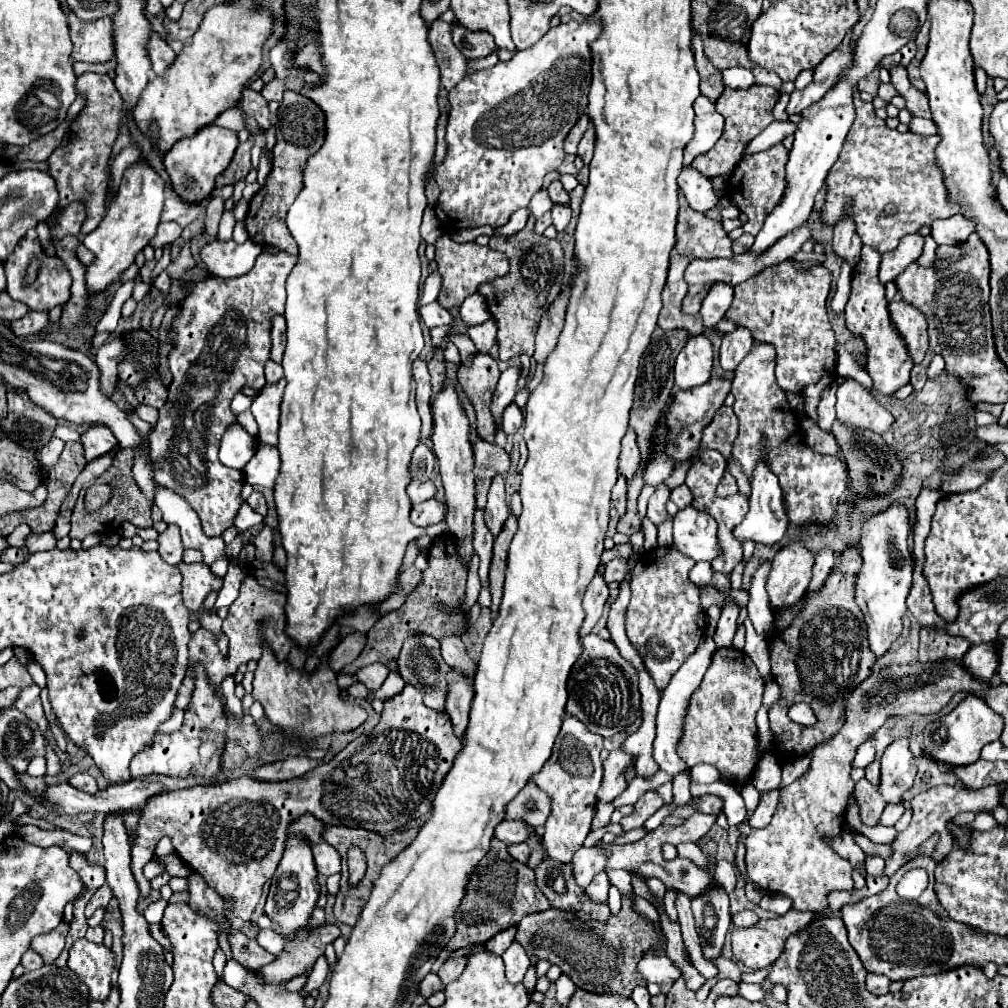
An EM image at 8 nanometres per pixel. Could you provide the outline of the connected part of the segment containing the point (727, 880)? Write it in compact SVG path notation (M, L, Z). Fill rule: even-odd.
M726 861L716 863L716 867L714 867L714 881L716 881L726 893L730 893L730 891L734 889L734 885L736 885L736 875L734 875L732 865L726 863Z

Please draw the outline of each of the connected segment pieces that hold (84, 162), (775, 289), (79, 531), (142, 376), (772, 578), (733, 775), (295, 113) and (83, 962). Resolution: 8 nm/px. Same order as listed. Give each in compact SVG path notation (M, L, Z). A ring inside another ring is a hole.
M84 73L76 81L76 91L84 93L88 99L86 109L76 117L74 125L70 127L62 145L50 155L50 169L48 173L56 179L58 193L60 193L60 207L82 201L88 211L88 219L82 225L82 235L92 233L102 217L106 215L104 201L106 201L106 187L108 187L108 159L112 155L114 141L120 131L120 113L122 113L122 97L114 87L108 75L100 73Z
M788 259L786 263L768 267L754 279L748 279L748 281L740 283L738 287L734 287L734 301L726 313L726 319L732 319L734 323L750 329L754 341L774 345L774 349L778 353L778 357L776 357L778 385L784 391L794 391L794 393L804 395L806 415L812 419L816 419L816 405L820 401L820 393L836 377L836 353L834 353L836 339L834 339L834 331L832 331L828 315L826 315L826 297L830 293L830 281L832 281L832 275L826 267L818 265L818 267L812 267L808 273L802 273L794 267L794 261Z
M118 449L116 455L112 457L110 469L96 479L98 483L106 483L106 485L114 487L114 499L110 499L110 503L102 511L96 511L96 515L86 515L84 513L84 491L80 493L80 497L78 497L78 501L76 501L76 505L74 505L72 511L70 539L80 539L82 541L90 533L112 535L112 533L120 531L120 527L122 527L124 521L130 521L136 527L152 527L152 519L150 519L150 507L152 507L152 503L146 499L146 495L136 485L136 481L132 477L132 465L134 465L134 451Z
M132 331L126 337L128 337L128 359L122 361L118 367L120 379L136 391L140 403L150 405L154 409L164 407L168 399L168 389L158 381L158 371L154 369L154 365L158 363L158 341L148 331Z
M790 543L776 553L766 577L766 591L774 609L800 601L810 583L812 565L814 555L802 543Z
M734 647L716 649L712 663L704 675L700 687L692 693L686 711L682 737L676 745L678 755L688 763L710 763L720 775L728 777L732 783L742 783L750 777L756 767L756 711L762 705L764 679L758 673L752 659Z
M284 91L284 99L280 103L278 121L274 129L276 129L274 165L266 179L266 185L254 195L244 223L250 239L256 241L258 245L276 245L282 251L298 255L298 245L294 243L294 237L286 227L286 213L294 203L294 199L298 197L298 193L302 191L302 171L308 157L314 155L324 143L326 137L324 113L312 99L294 91Z
M80 939L70 947L68 967L86 983L92 999L106 999L114 971L114 953L108 947Z

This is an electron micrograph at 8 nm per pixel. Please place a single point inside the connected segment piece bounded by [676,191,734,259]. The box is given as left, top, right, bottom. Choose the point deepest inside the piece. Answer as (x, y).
(698, 236)

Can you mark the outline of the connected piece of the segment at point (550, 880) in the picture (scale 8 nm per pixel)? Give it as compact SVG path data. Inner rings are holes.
M544 857L540 865L534 867L536 885L546 895L552 907L568 909L568 911L586 911L594 913L594 919L608 919L610 909L608 903L592 903L582 891L582 887L572 877L570 863L556 863L550 857Z

